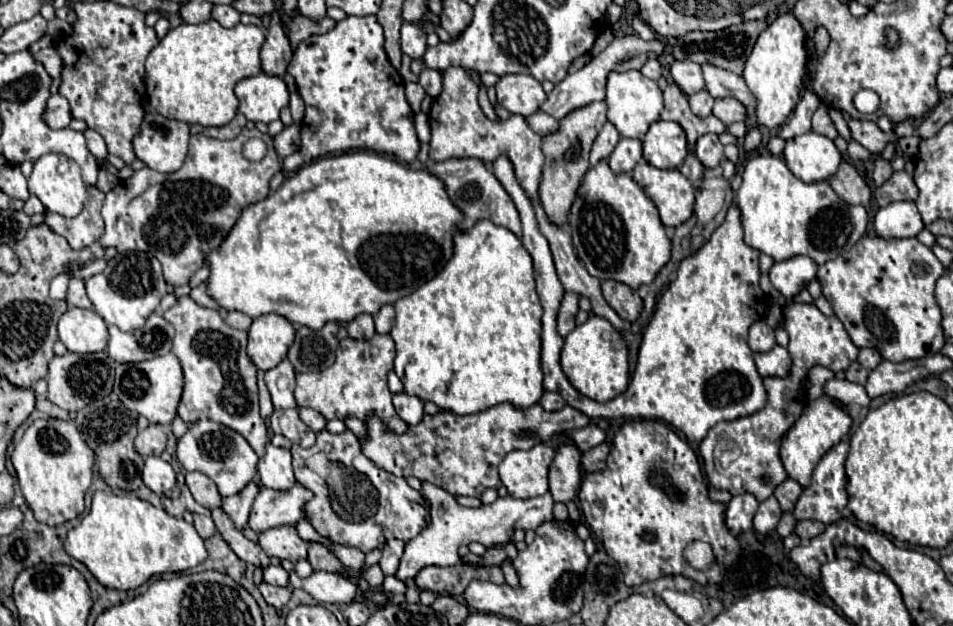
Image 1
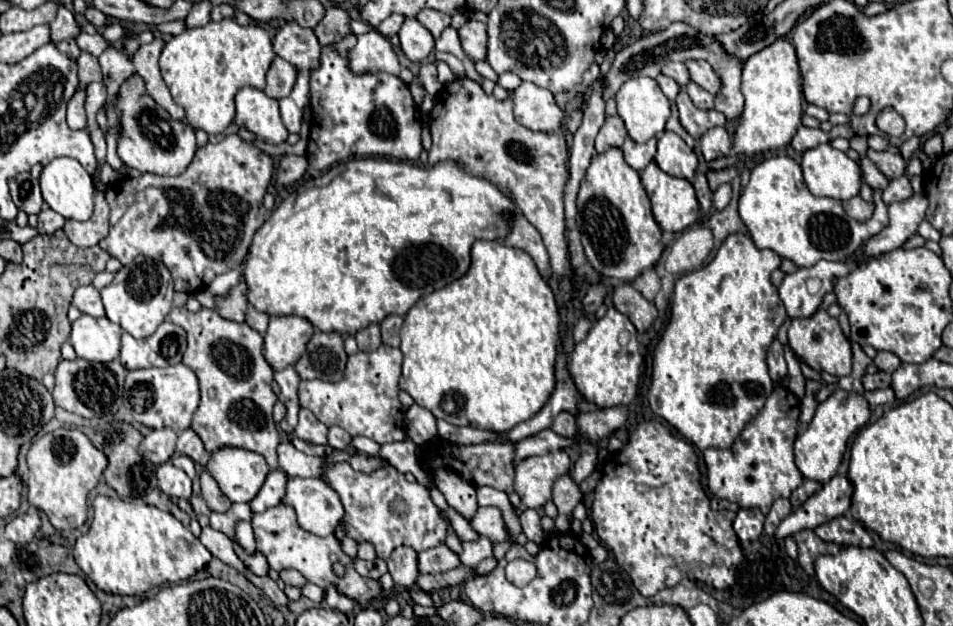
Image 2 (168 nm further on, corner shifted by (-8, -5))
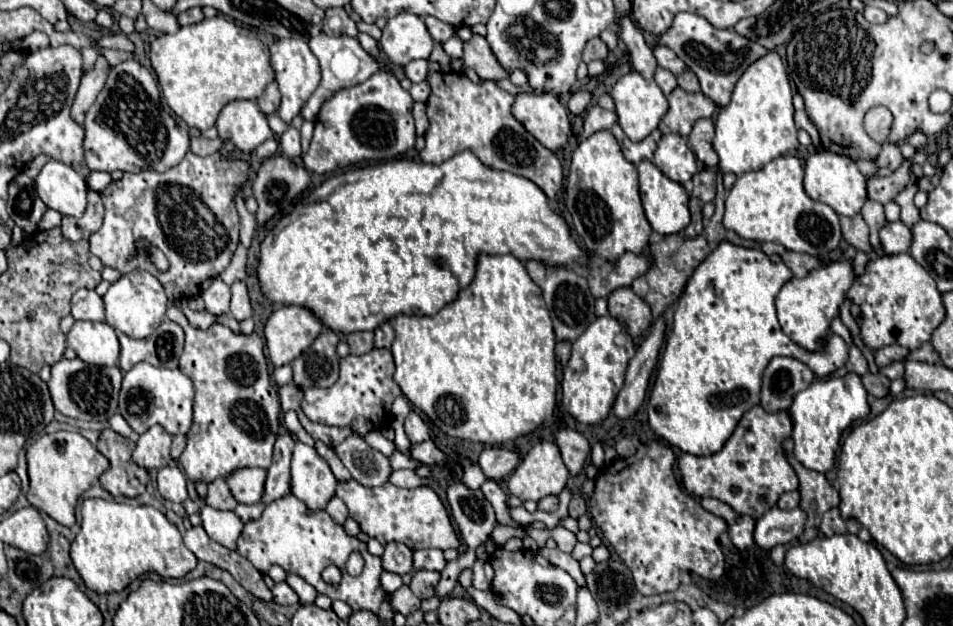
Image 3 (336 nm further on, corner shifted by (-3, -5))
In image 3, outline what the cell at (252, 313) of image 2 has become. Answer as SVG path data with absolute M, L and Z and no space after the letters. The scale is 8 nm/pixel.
M235 281L231 285L231 293L233 293L233 297L231 297L231 315L233 315L233 319L243 321L243 319L253 317L253 309L251 309L251 303L249 303L245 281Z

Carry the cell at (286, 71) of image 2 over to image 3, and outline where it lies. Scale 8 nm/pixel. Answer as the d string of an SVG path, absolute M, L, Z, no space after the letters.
M273 81L273 83L263 91L263 95L257 99L257 107L259 107L259 111L261 111L261 113L271 115L273 111L277 111L279 103L281 103L281 93L279 93L277 83Z

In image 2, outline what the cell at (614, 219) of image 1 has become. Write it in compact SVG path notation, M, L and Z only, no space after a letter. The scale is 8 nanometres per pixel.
M612 147L592 159L580 183L578 215L576 223L582 233L586 257L602 277L634 281L660 261L664 251L664 243L660 241L662 231L652 215L640 175L624 161L620 149Z

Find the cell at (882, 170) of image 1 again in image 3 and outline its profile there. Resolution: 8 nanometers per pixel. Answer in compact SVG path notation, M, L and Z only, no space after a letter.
M883 143L881 155L879 155L879 159L877 159L877 165L879 165L879 167L889 167L891 171L895 171L901 163L903 163L901 149L899 149L895 143Z

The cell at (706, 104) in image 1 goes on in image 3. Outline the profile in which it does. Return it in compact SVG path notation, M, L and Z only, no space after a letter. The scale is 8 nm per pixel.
M689 69L685 73L681 73L681 75L677 75L677 85L681 89L685 89L685 91L699 91L701 89L699 83L697 83L697 77Z

